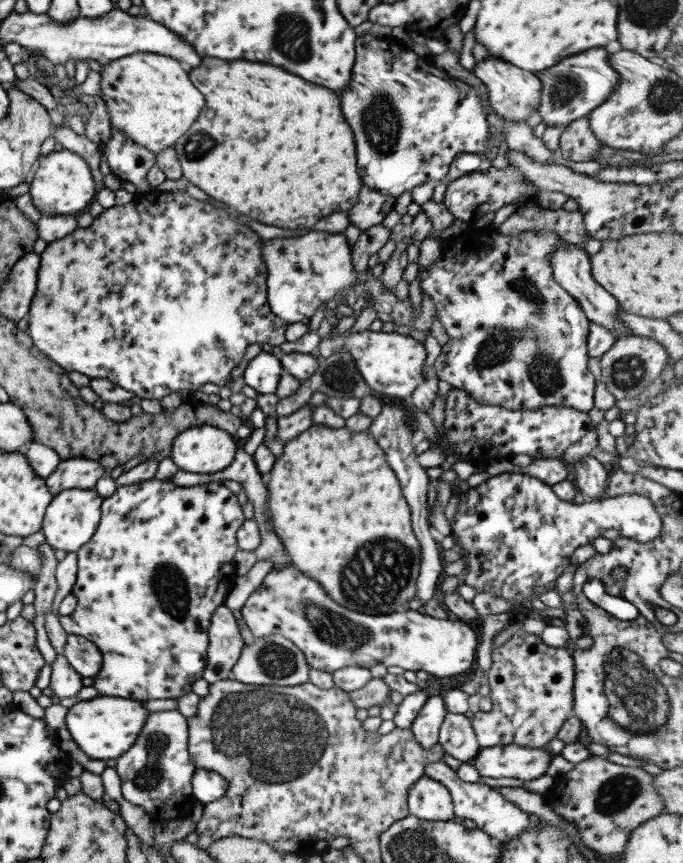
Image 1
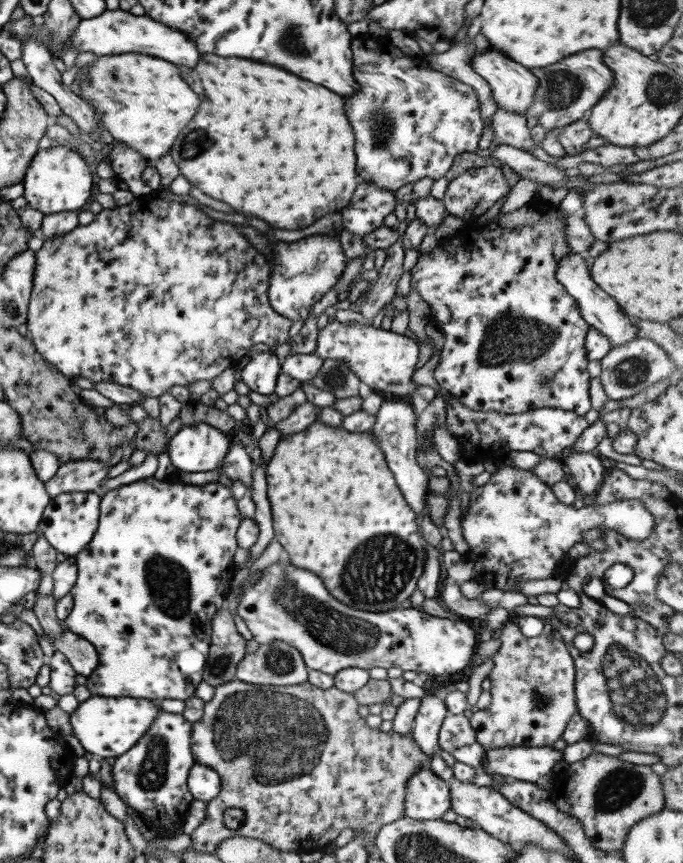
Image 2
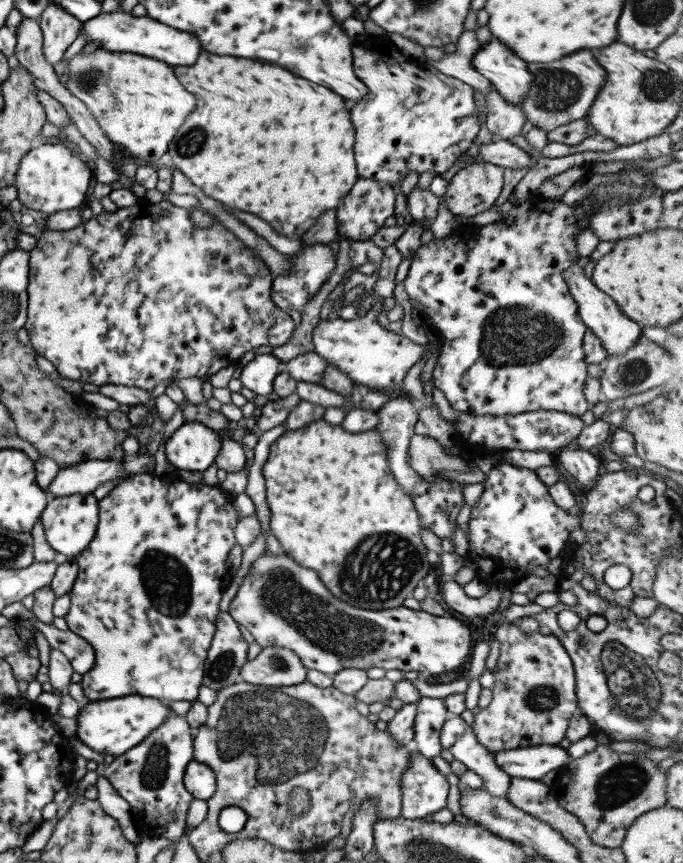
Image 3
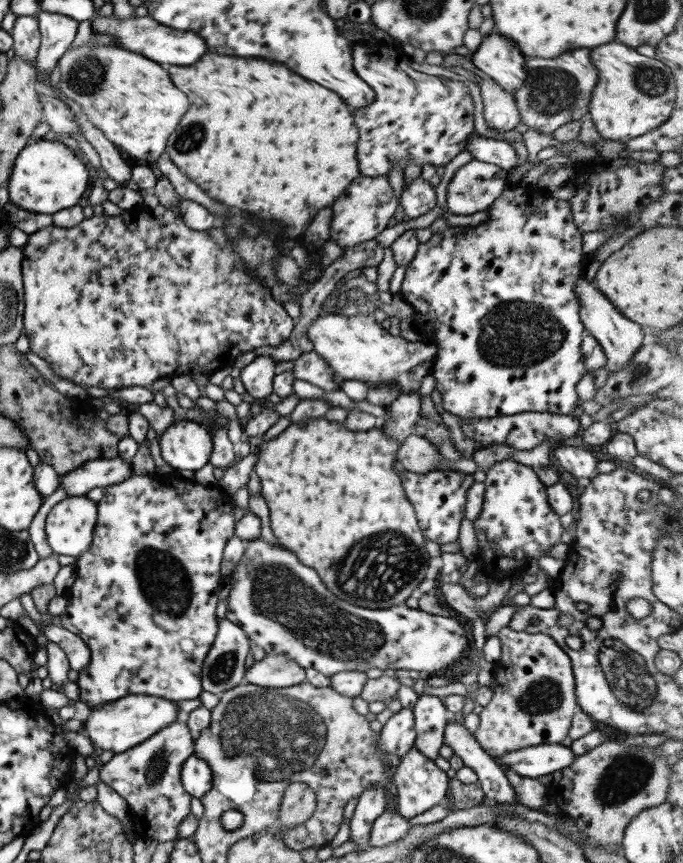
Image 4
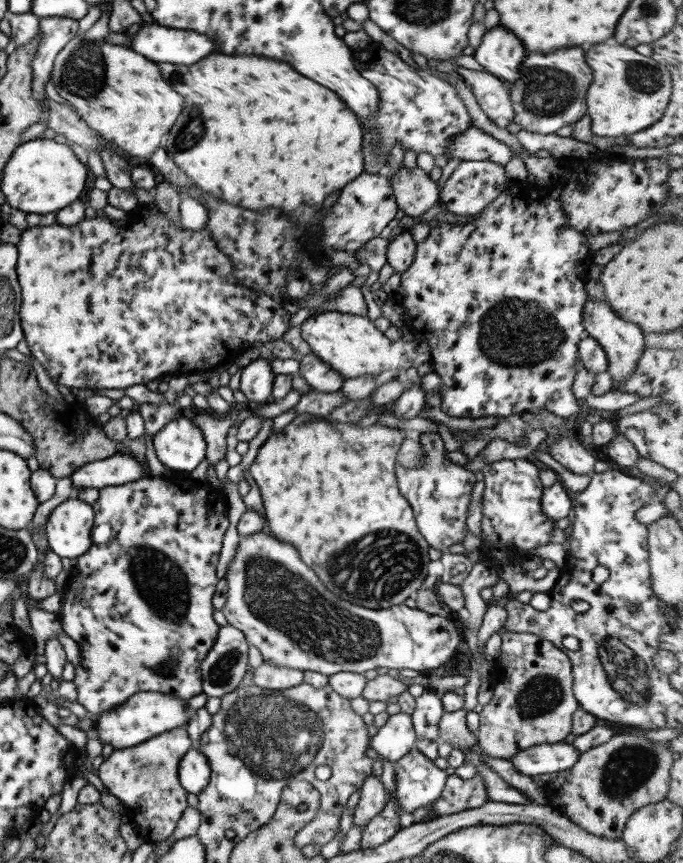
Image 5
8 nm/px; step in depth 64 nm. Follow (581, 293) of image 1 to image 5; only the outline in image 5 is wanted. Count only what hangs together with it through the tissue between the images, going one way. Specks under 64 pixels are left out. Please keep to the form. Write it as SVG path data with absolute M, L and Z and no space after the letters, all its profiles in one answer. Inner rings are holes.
M586 301L583 305L582 320L584 335L593 338L605 354L607 358L606 371L611 376L613 385L621 383L623 378L635 371L637 359L641 357L642 350L644 349L644 336L642 331L635 324L627 322L613 312L606 303L603 301Z

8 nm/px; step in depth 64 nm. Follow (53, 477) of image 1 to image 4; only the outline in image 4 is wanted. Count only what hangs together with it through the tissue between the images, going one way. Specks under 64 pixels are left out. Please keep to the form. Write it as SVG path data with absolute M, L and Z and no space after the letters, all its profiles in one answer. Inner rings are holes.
M120 457L94 459L58 476L61 485L69 497L84 495L92 488L111 486L123 482L133 475L131 464Z

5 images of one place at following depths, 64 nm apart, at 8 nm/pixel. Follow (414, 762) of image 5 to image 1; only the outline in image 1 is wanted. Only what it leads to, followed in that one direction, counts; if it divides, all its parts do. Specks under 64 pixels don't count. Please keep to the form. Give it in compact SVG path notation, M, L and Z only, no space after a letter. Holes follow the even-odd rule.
M421 775L407 793L411 817L427 821L453 821L453 802L448 790L431 777Z

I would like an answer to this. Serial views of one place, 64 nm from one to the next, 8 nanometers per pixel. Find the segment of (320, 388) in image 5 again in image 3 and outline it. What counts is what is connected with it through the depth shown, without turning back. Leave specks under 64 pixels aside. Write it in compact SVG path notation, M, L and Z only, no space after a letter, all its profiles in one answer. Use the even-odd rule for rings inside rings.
M307 352L284 362L281 371L287 372L295 382L319 383L327 364L315 352Z

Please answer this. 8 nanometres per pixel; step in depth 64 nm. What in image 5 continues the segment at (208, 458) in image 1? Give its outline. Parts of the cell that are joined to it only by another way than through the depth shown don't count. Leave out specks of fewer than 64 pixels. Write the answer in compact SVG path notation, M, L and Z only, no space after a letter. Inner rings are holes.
M184 414L166 422L151 437L157 460L170 473L189 474L205 460L205 441L200 430Z

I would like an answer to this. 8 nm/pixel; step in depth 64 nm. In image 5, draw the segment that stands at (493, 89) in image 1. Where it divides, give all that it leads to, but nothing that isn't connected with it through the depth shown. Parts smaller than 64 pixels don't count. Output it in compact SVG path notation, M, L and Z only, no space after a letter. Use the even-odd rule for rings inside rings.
M497 24L483 33L480 43L470 53L477 61L477 64L484 68L485 72L496 76L505 84L509 84L517 77L520 77L518 66L527 52L518 38L515 38L513 34L509 34L505 28L501 28L501 25Z

